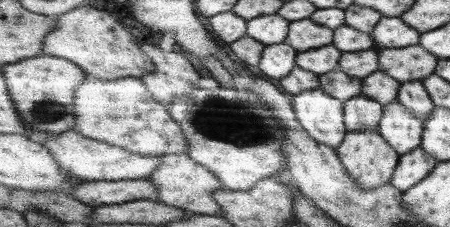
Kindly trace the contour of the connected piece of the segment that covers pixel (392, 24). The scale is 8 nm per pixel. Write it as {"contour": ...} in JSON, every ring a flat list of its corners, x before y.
{"contour":[[382,18,378,26,372,30,374,42,378,42,384,48,402,48,402,46,416,45,418,32,410,26,406,26,400,18]]}

